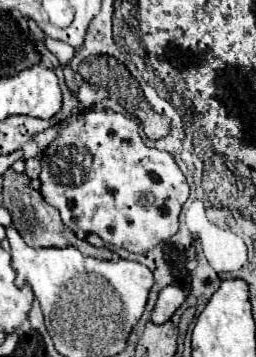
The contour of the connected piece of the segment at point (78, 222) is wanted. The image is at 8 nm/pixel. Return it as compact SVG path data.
M95 109L85 111L83 115L79 115L79 123L67 123L65 129L61 131L61 135L43 151L43 155L41 155L41 165L43 165L41 175L39 175L39 179L41 179L41 195L45 197L45 201L47 201L49 205L53 205L55 209L59 209L63 223L65 223L69 229L73 229L75 233L79 233L79 231L83 231L83 233L97 233L97 235L99 235L103 241L107 241L107 243L121 245L121 247L125 247L125 249L129 249L129 251L133 251L133 253L147 253L147 251L153 251L159 243L171 239L171 237L179 231L179 213L181 213L183 203L185 203L187 197L189 197L189 185L187 185L183 173L179 171L177 163L173 161L173 157L171 157L169 153L165 153L165 151L159 151L159 149L149 147L149 145L143 141L143 137L139 135L139 125L137 125L137 121L131 119L131 117L125 117L123 113L95 111Z

